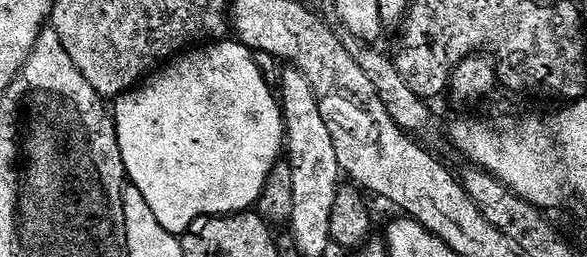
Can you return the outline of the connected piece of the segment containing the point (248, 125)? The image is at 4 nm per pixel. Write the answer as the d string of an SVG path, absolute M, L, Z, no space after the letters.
M223 38L217 42L207 43L205 46L195 47L193 50L183 51L177 58L171 59L161 71L151 75L141 86L117 97L112 104L112 115L118 131L118 145L120 154L124 158L129 183L136 190L140 190L140 194L144 194L144 202L148 202L148 206L152 206L152 214L156 214L156 222L160 222L164 230L175 234L185 234L191 231L195 227L194 220L228 216L235 212L253 209L258 199L262 197L262 191L268 182L268 174L275 164L279 163L281 156L278 155L283 155L284 152L286 125L282 118L279 97L264 82L260 70L256 70L254 53L234 38Z

